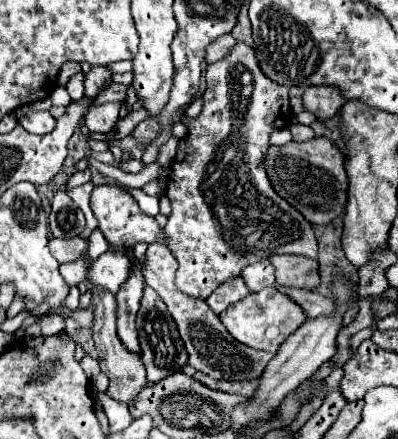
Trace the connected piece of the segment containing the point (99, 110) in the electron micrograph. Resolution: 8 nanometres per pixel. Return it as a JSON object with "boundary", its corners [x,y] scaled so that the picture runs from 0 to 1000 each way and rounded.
{"boundary":[[[317,226],[291,235],[236,235],[211,267],[216,289],[231,303],[271,303],[296,280],[307,239],[317,239]]]}

